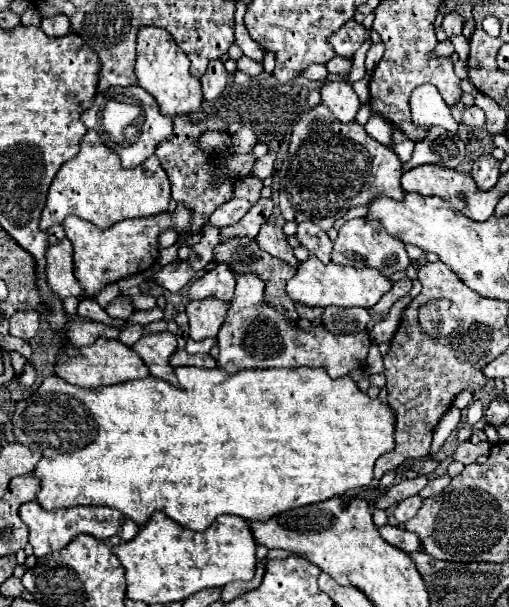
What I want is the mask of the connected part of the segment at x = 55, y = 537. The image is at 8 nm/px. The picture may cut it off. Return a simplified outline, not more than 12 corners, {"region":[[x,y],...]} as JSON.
{"region":[[20,506],[36,558],[76,534],[132,540],[140,526],[104,506]]}

